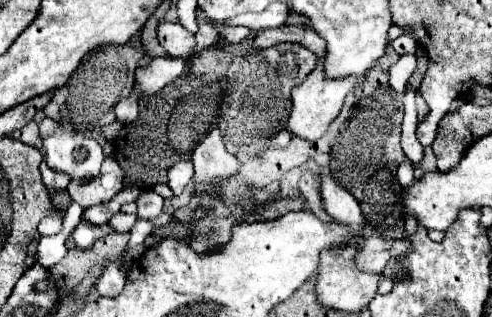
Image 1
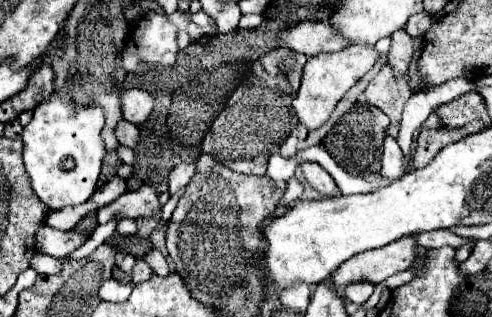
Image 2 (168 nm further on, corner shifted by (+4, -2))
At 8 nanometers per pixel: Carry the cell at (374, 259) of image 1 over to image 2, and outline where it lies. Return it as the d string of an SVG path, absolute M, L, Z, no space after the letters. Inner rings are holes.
M439 228L439 230L433 230L433 232L419 234L417 240L419 240L419 244L421 244L423 248L441 248L441 246L461 248L461 246L473 242L471 238L465 238L465 236L457 236L457 234L453 234L449 228Z

